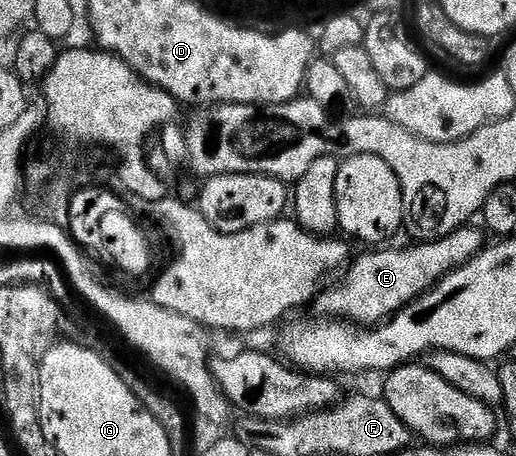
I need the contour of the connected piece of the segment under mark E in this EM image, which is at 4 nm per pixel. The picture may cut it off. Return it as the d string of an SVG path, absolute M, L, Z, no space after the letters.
M463 224L458 229L453 230L448 236L437 240L418 240L410 244L414 246L398 246L395 250L386 250L390 248L367 249L370 250L367 254L362 254L359 258L357 255L345 267L344 273L341 275L341 277L343 276L342 282L336 283L335 286L327 285L317 295L317 313L322 316L341 318L359 324L377 324L386 321L387 318L402 310L407 303L414 301L419 294L424 294L431 286L435 286L454 267L463 266L468 260L476 257L488 242L487 235L481 229L479 230L474 227L474 224Z

